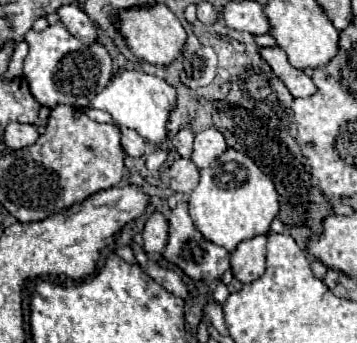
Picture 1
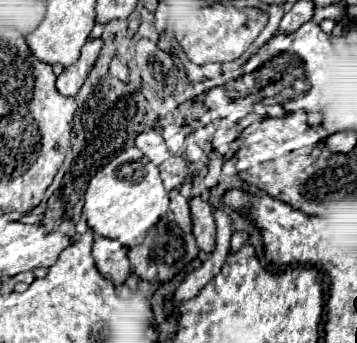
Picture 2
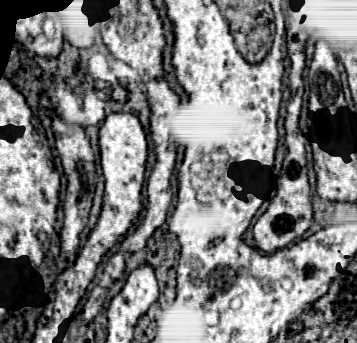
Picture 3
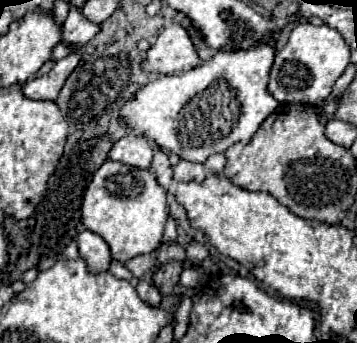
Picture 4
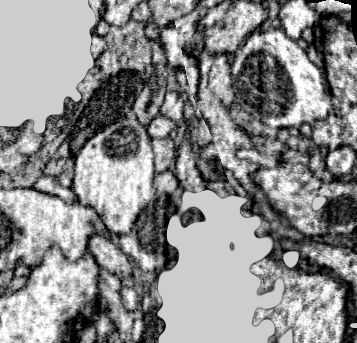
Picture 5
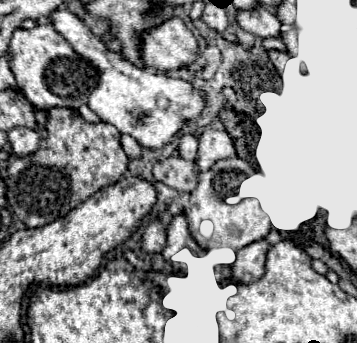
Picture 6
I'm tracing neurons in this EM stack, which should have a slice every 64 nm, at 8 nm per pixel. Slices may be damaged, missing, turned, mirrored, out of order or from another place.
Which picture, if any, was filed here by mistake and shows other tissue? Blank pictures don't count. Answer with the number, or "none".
3

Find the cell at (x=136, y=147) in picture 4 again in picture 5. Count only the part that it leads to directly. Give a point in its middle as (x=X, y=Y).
(x=159, y=127)

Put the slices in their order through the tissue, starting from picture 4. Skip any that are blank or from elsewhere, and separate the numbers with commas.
4, 6, 1, 2, 5

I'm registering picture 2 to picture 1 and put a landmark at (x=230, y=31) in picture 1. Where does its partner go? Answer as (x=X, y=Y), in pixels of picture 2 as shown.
(x=122, y=18)

